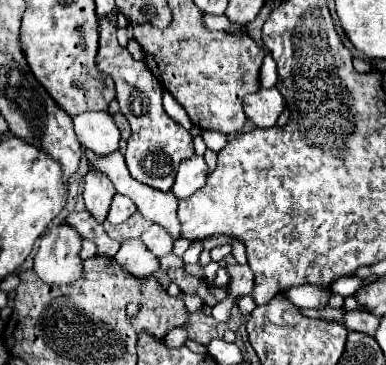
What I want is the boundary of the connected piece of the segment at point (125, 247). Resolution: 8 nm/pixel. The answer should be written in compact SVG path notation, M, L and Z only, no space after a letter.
M140 240L122 242L114 258L126 272L136 278L148 278L152 272L158 270L158 258Z

